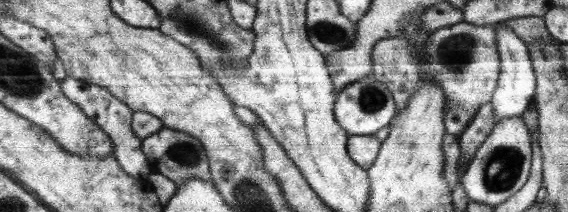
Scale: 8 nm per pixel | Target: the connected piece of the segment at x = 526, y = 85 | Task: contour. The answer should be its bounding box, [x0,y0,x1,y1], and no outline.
[491,26,536,124]

